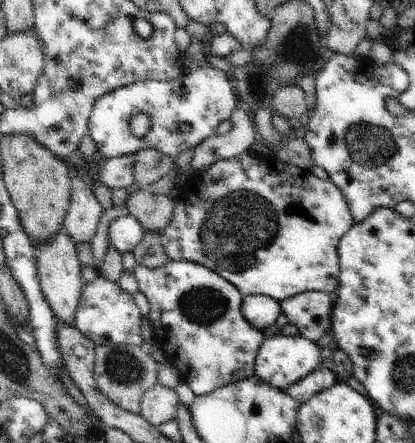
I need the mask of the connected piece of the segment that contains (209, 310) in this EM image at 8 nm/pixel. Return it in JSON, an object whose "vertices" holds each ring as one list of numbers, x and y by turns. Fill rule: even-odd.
{"vertices":[[169,259,168,263,156,269,148,269,142,264,136,265,133,274,139,291,144,293,150,303,148,316,153,325,154,344,162,349,167,361,178,369,182,381,196,396,208,395,216,389,248,379,255,374,256,355,265,338,263,332,254,329,242,315,243,295,237,287,205,265,186,260]]}

